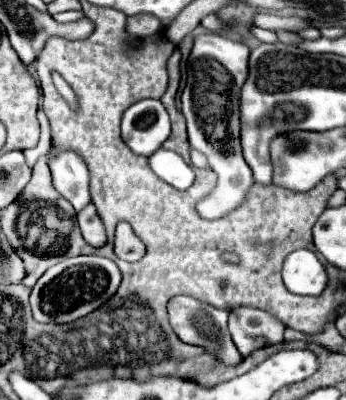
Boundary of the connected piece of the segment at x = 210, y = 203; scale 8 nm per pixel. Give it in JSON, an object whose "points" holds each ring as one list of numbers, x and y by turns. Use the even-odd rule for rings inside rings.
{"points":[[223,34,195,36,187,60,187,82,181,92,181,112,187,120,189,142,195,150,207,156,209,166,219,176,215,190,197,204,199,216,207,220,223,218,231,210,239,208,253,186,253,174,247,162,243,162,239,142,239,90,247,78,247,60,249,48]]}

